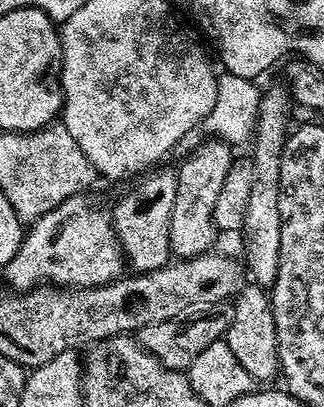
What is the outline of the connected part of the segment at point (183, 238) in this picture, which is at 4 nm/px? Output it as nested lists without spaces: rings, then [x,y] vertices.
[[[207,138],[195,148],[195,153],[177,168],[177,198],[173,201],[173,218],[169,218],[169,242],[176,257],[186,258],[210,253],[217,229],[213,222],[213,205],[221,186],[229,175],[233,159],[232,145],[216,138]]]

